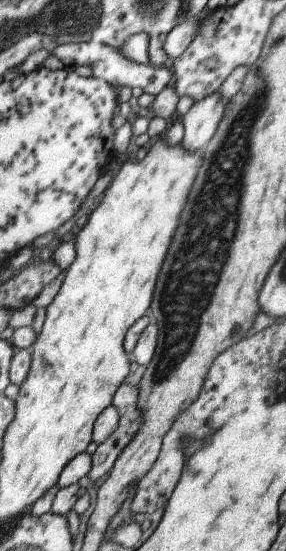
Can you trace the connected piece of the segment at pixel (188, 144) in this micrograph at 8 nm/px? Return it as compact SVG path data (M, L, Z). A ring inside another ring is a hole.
M211 91L207 97L191 104L191 107L179 118L183 126L181 147L187 153L200 153L205 144L213 137L219 119L223 115L225 101L219 97L219 91Z

